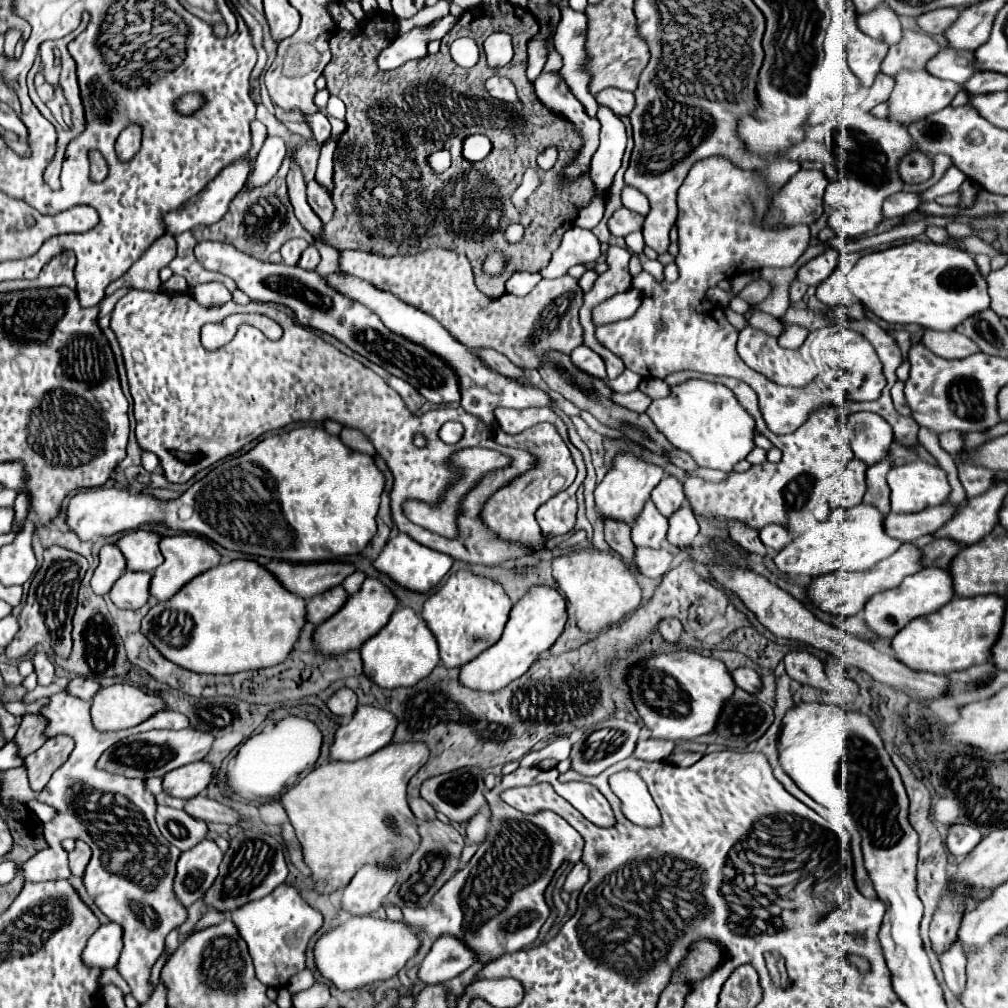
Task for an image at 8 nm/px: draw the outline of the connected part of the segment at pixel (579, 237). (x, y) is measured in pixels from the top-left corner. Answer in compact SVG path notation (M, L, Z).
M573 226L565 232L561 246L553 252L553 258L547 268L541 270L542 278L553 279L567 274L575 264L595 262L601 256L601 244L597 236L589 230Z

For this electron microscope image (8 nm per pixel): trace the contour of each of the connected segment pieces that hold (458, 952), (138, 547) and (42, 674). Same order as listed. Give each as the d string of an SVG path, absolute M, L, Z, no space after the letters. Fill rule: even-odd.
M445 934L435 940L433 948L421 962L419 980L425 984L441 984L459 976L475 962L475 954L461 940Z
M133 530L123 534L115 546L125 554L125 562L129 572L153 572L163 556L159 552L159 536L147 530Z
M37 652L33 656L33 664L35 664L35 674L37 674L37 684L39 686L49 686L53 682L53 664L47 658L47 654Z

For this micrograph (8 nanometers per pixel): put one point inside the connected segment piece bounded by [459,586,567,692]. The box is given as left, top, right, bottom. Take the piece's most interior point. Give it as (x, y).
(536, 621)

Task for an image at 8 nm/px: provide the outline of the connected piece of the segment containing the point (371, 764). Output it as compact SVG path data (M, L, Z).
M423 742L387 744L363 760L317 766L279 798L301 844L303 862L311 870L317 892L333 894L343 890L353 874L367 864L387 864L399 874L405 870L419 846L417 818L407 804L405 790L409 778L427 758L429 750Z

